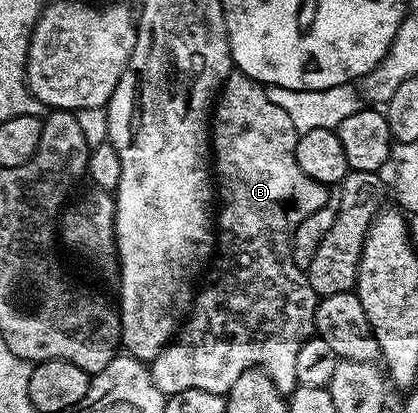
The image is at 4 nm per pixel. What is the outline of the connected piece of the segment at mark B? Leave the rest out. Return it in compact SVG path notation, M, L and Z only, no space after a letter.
M238 72L227 75L227 79L223 81L222 91L213 106L213 174L217 179L217 194L221 199L222 206L224 202L223 211L221 206L217 214L219 231L217 234L217 253L213 258L216 282L209 283L203 291L200 289L194 295L189 313L186 315L177 337L168 342L167 347L156 358L152 358L149 363L151 379L154 380L159 391L165 396L185 392L186 390L226 392L230 390L233 380L237 380L237 376L241 376L241 372L256 368L265 371L269 376L269 380L273 380L273 384L277 384L277 388L284 396L290 396L295 391L296 386L299 385L297 380L297 352L301 352L301 344L305 344L305 340L316 333L315 307L317 305L317 295L315 289L309 284L304 267L298 266L291 258L291 235L301 224L301 220L305 220L305 216L317 212L317 208L324 206L329 197L328 187L322 186L317 180L309 180L309 176L305 176L305 172L301 172L301 168L297 164L297 140L299 136L300 133L295 129L293 120L289 120L289 112L277 108L277 104L273 104L273 100L269 100L267 87L263 83Z

